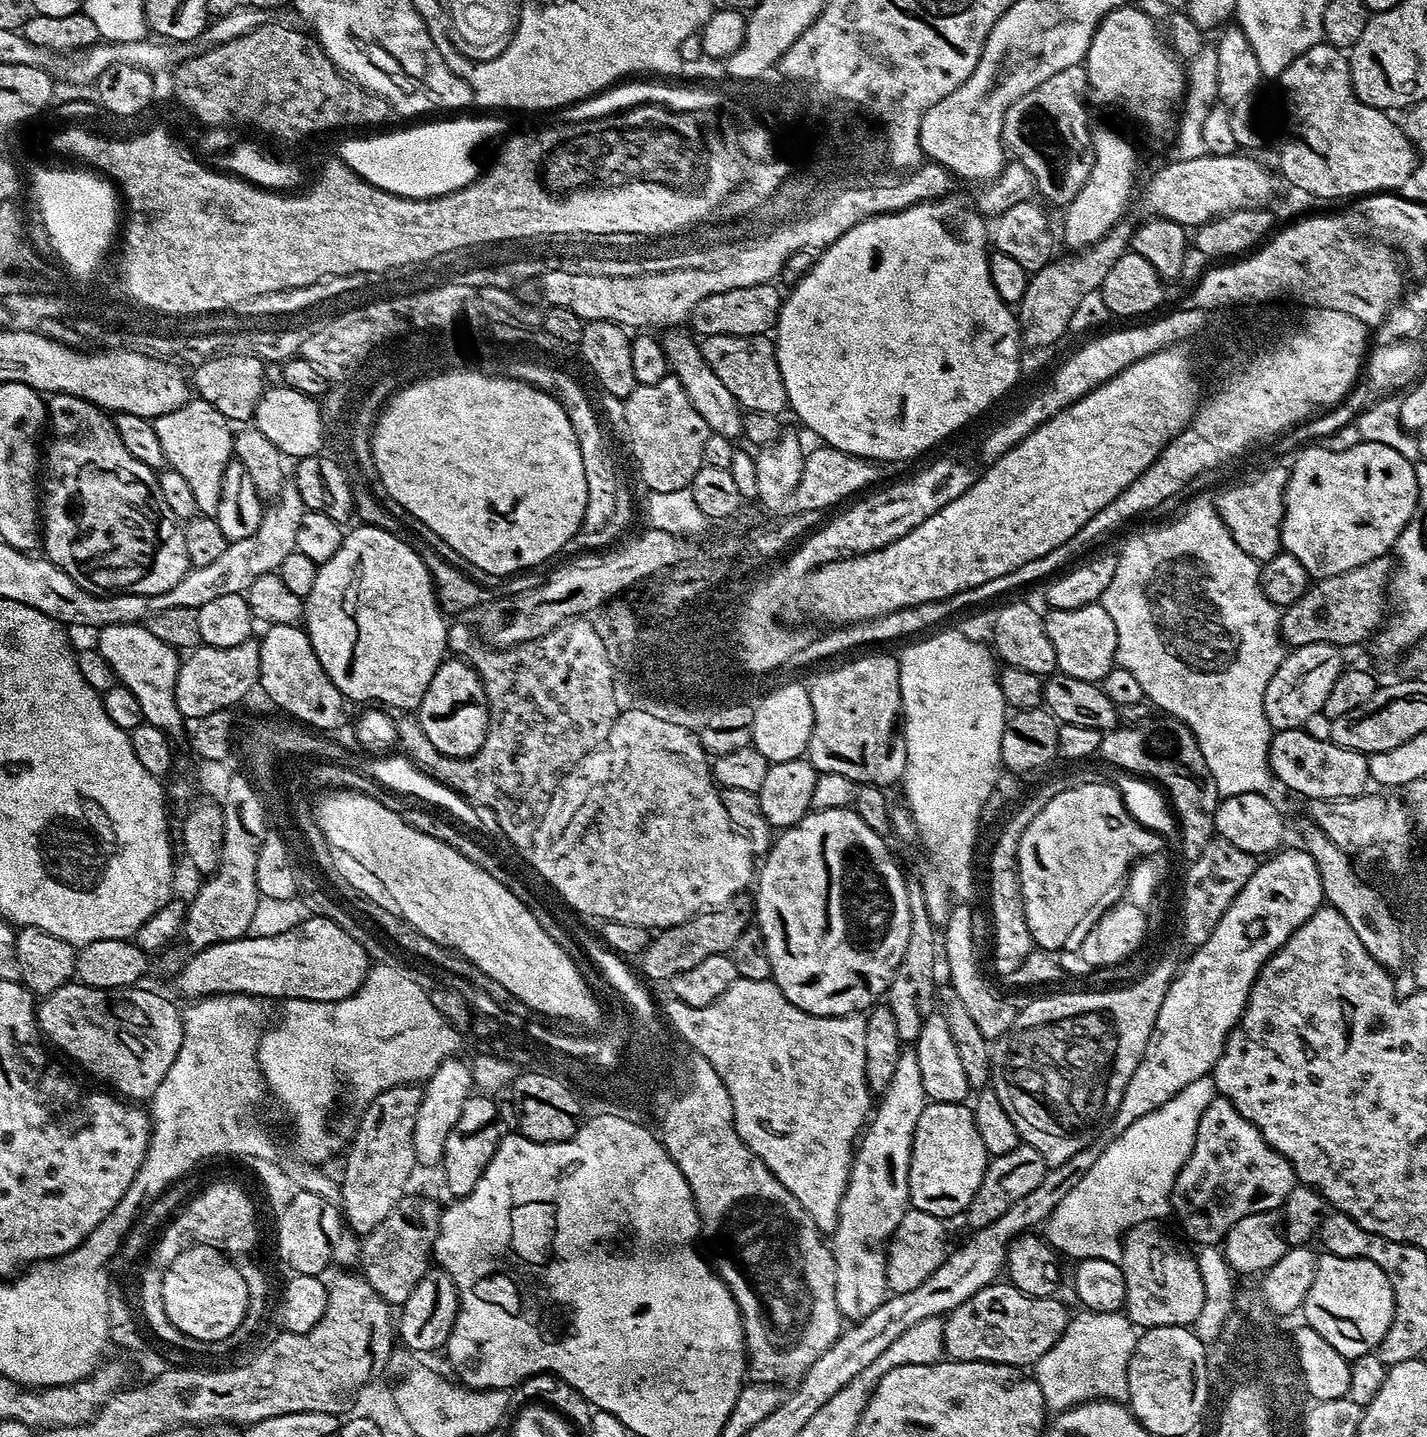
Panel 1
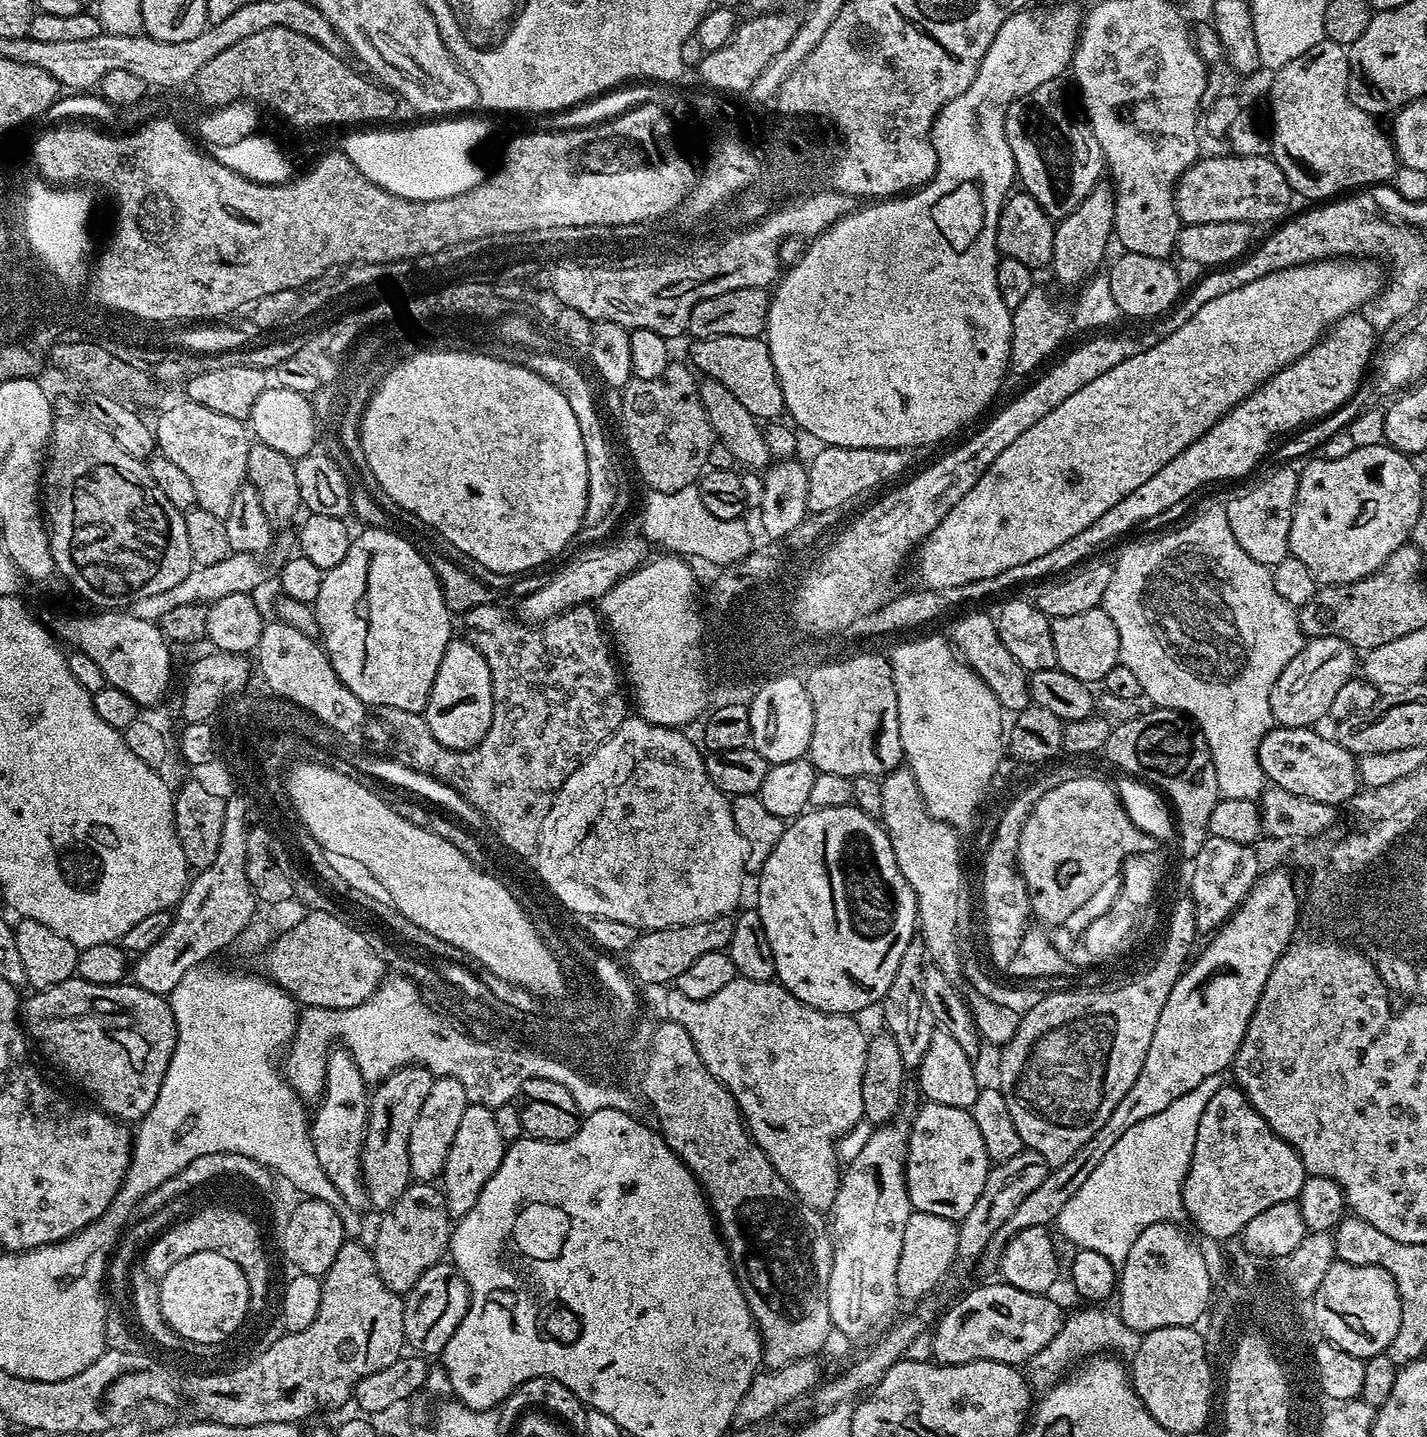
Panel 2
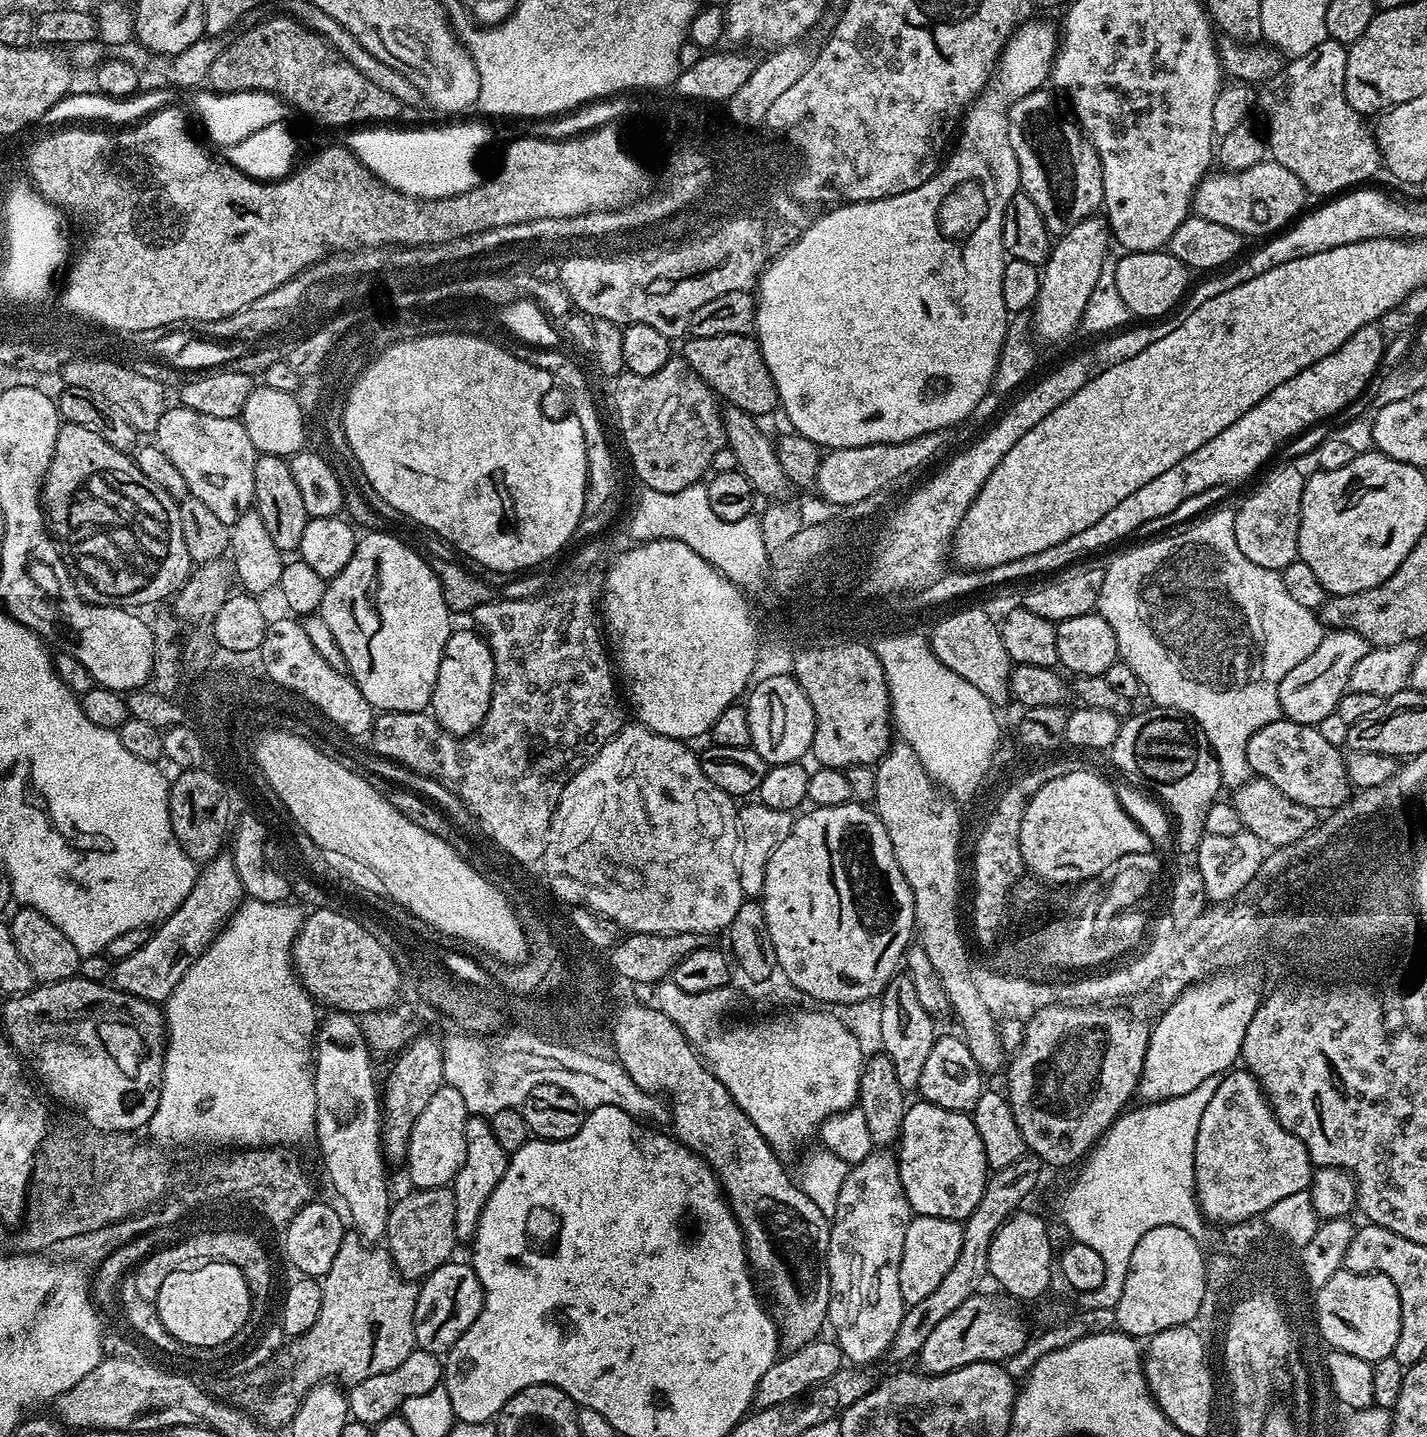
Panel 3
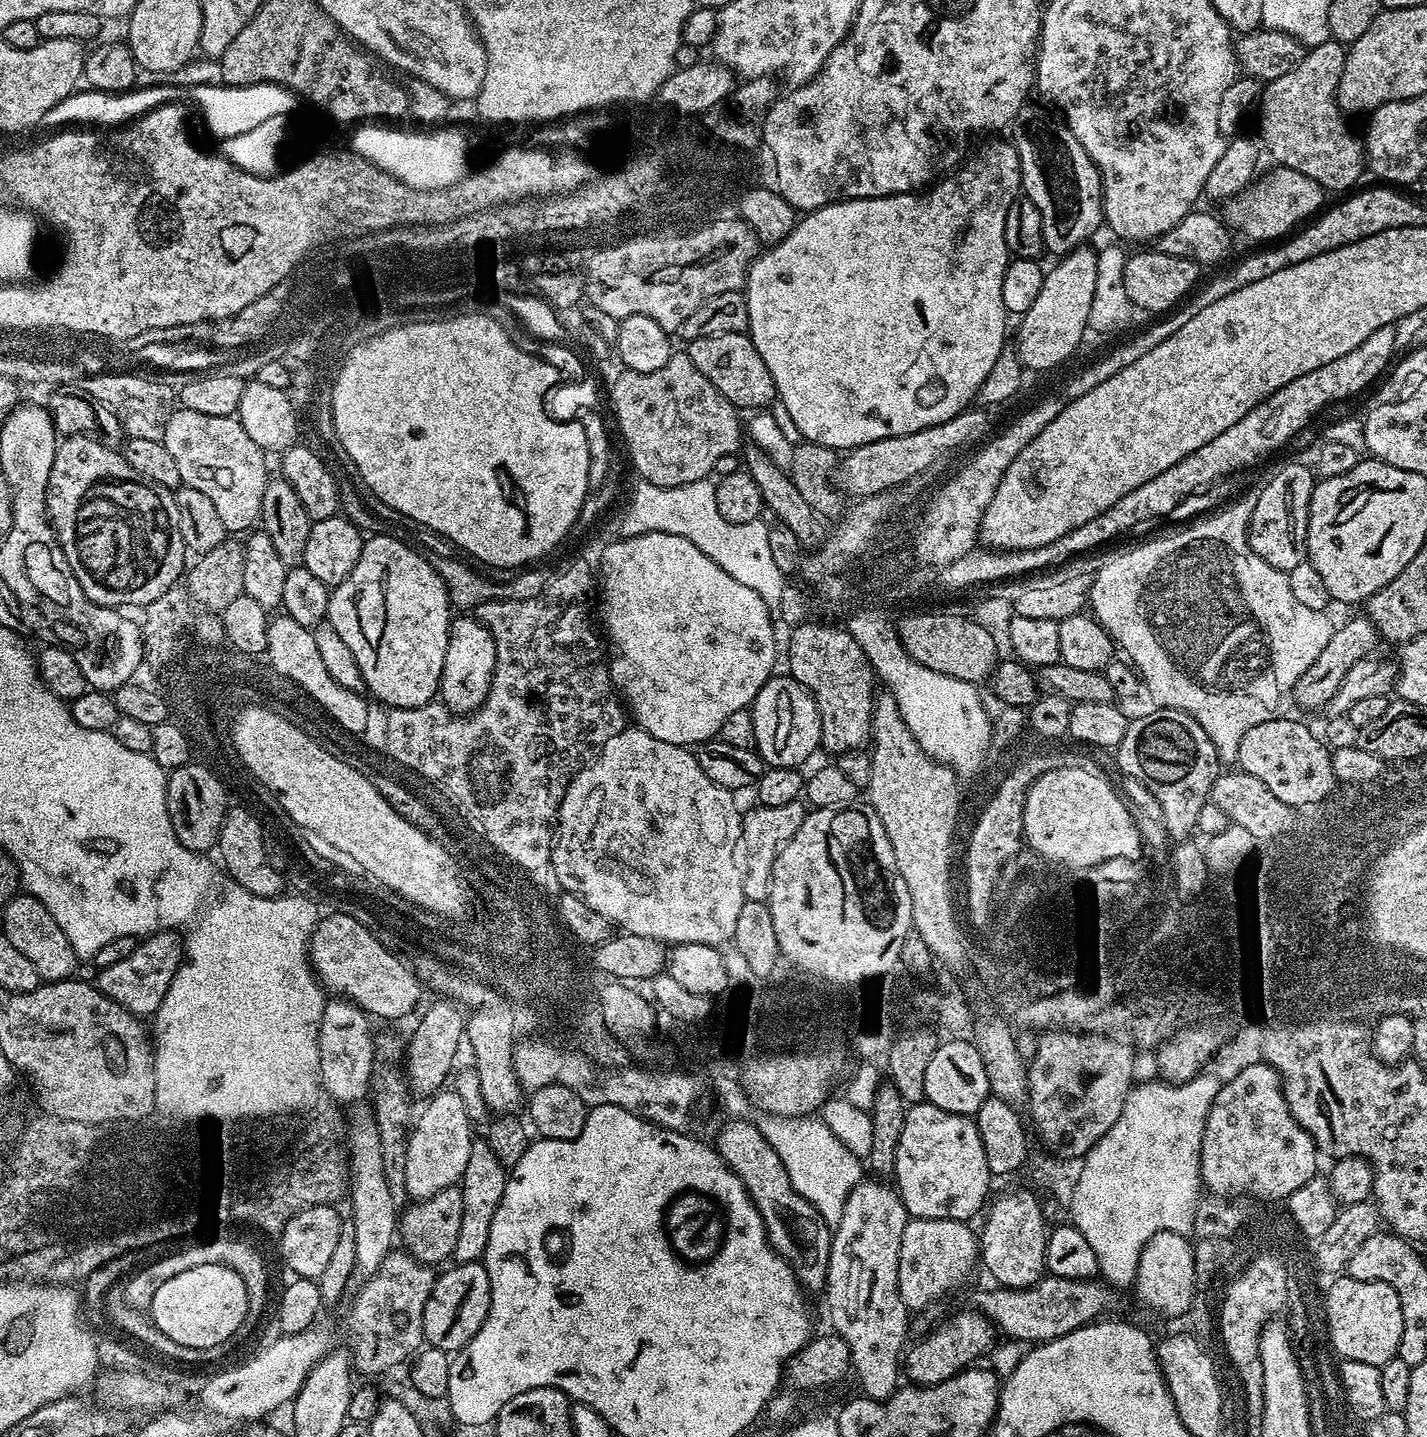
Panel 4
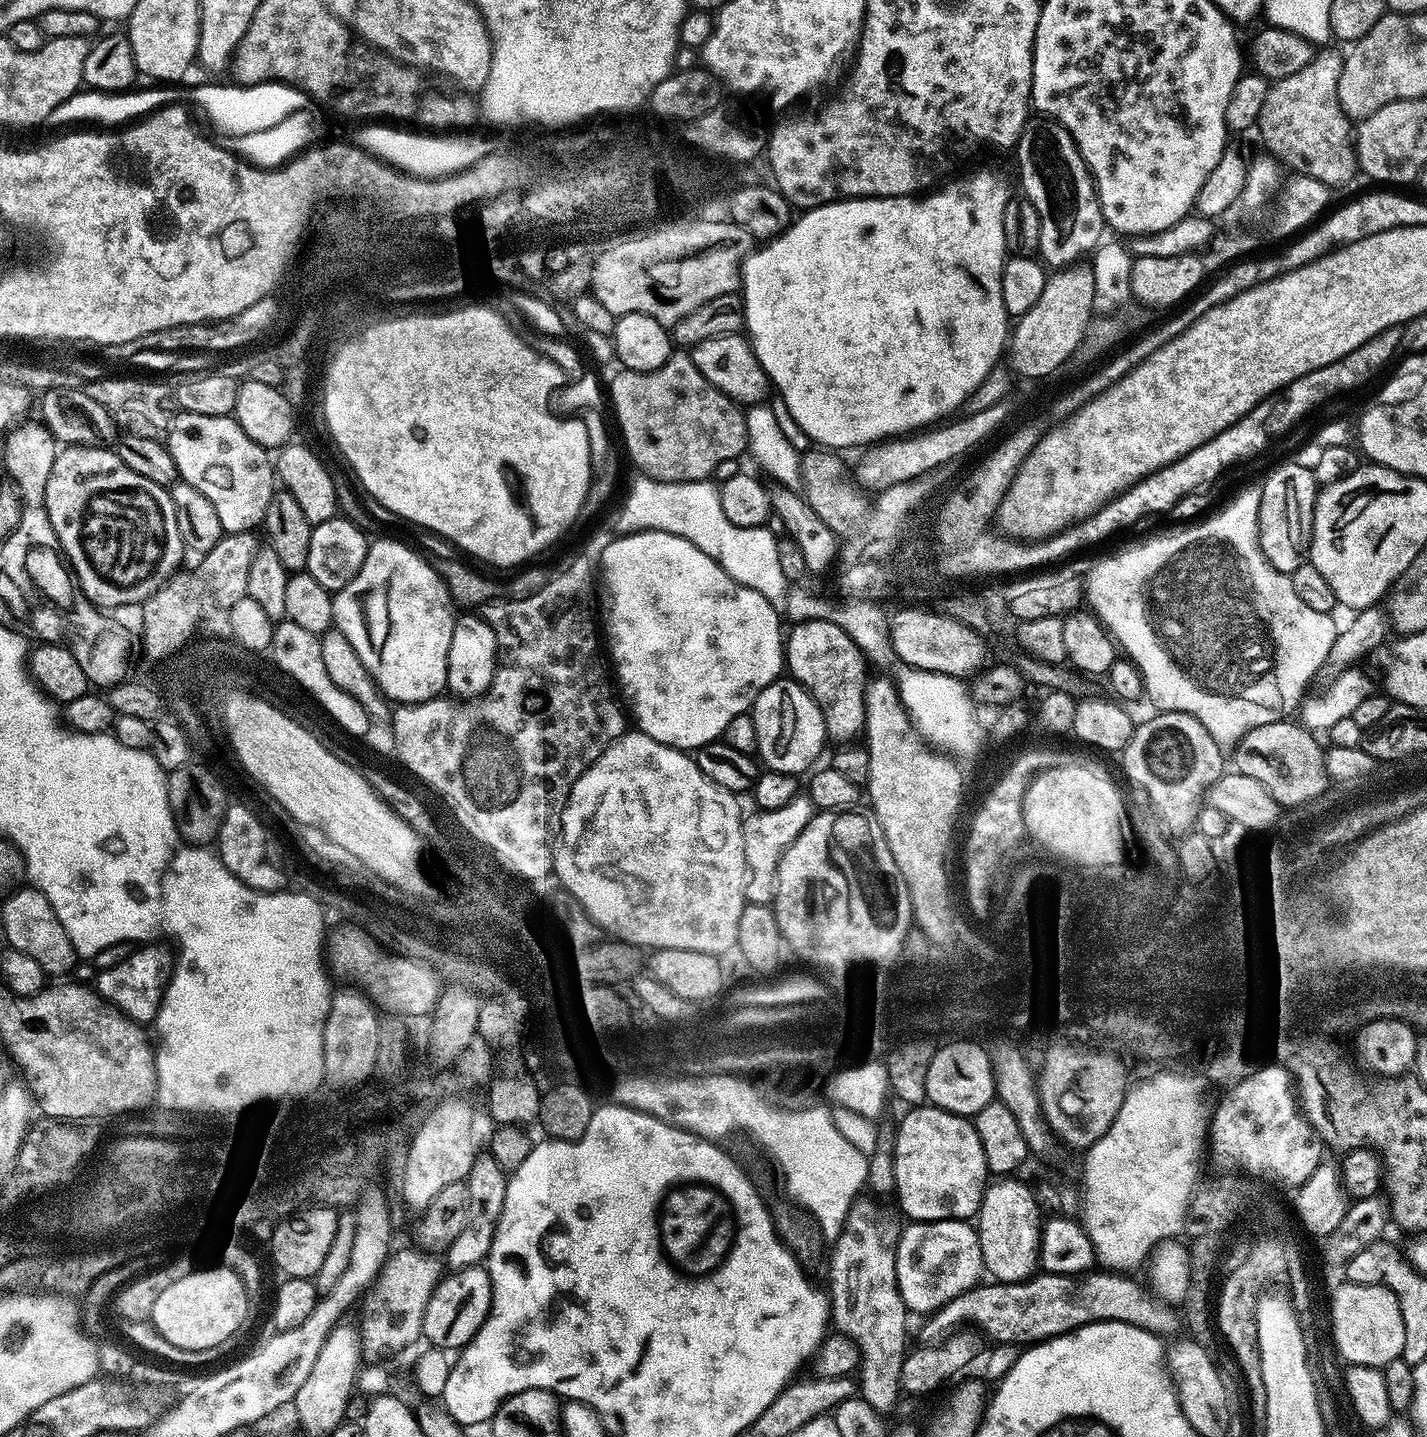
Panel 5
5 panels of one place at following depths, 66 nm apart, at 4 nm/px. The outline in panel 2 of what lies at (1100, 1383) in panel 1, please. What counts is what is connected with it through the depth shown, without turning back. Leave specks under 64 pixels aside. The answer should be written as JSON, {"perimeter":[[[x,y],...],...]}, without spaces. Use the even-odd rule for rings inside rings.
{"perimeter":[[[1086,1306],[1069,1313],[1065,1317],[1062,1330],[1026,1366],[1026,1375],[1031,1387],[1037,1389],[1040,1387],[1040,1390],[1046,1390],[1059,1383],[1063,1374],[1082,1359],[1105,1352],[1119,1352],[1118,1350],[1128,1352],[1136,1346],[1138,1342],[1137,1333],[1126,1326],[1115,1311],[1108,1312],[1098,1308],[1101,1307]]]}

